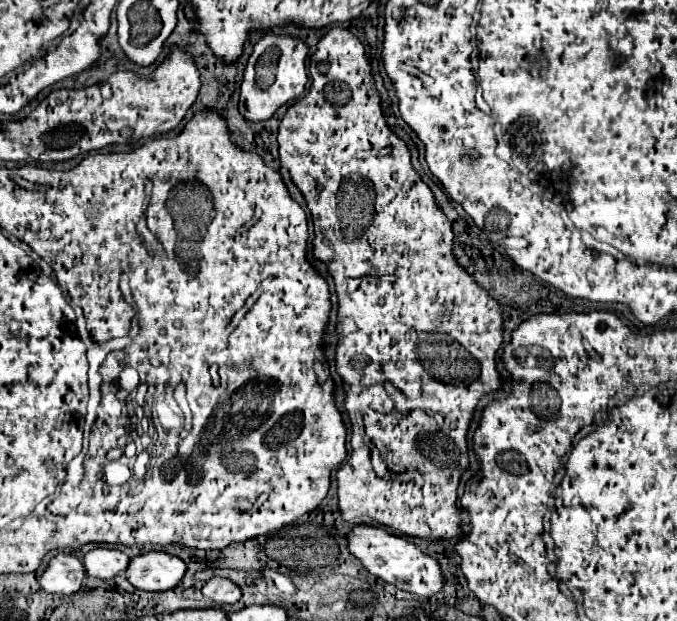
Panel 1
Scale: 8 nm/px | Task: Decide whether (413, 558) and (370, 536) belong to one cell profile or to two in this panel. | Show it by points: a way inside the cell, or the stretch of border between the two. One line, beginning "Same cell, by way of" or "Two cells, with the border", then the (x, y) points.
Same cell, by way of (399, 547)

